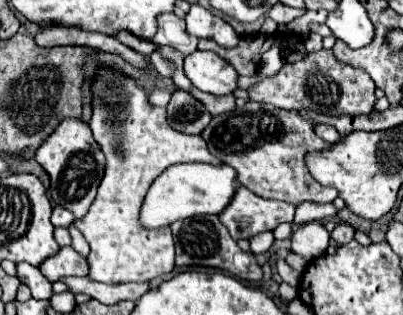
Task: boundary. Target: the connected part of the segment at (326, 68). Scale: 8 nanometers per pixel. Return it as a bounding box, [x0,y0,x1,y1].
[248,48,376,116]

